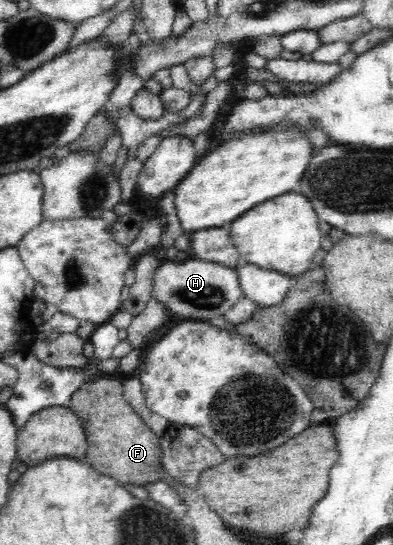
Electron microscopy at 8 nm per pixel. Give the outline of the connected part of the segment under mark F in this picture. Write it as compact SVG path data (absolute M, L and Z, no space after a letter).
M111 376L87 379L72 394L68 407L82 421L87 438L85 459L92 468L122 485L145 486L150 482L160 481L163 452L159 436L126 402L122 381Z

